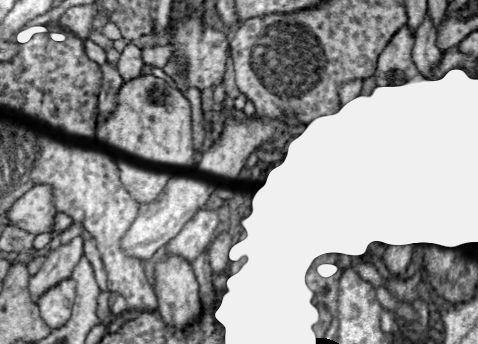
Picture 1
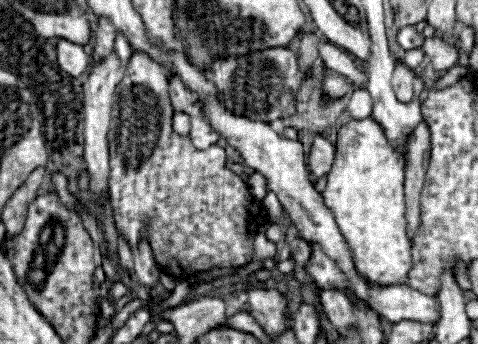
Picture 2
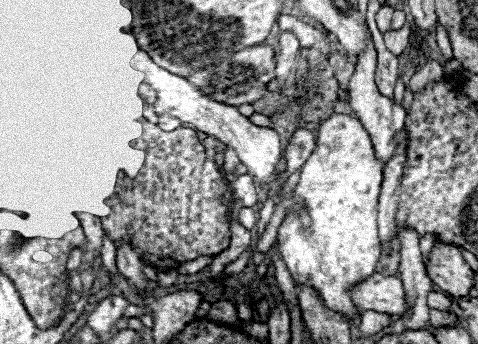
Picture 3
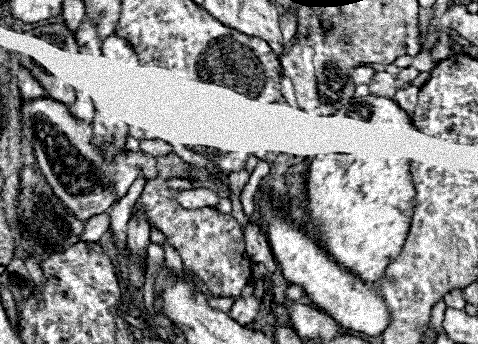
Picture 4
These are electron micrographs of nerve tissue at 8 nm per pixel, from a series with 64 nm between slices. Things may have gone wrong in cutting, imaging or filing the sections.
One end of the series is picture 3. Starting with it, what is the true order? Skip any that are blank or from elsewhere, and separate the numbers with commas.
3, 2, 1, 4

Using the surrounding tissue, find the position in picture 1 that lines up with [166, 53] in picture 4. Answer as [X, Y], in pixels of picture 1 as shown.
[357, 44]

